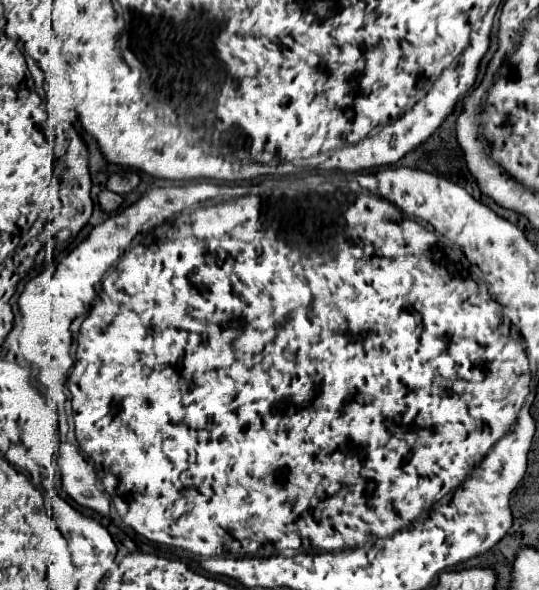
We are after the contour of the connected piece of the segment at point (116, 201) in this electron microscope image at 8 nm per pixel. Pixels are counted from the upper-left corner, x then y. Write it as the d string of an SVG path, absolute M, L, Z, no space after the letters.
M103 189L103 191L99 193L99 205L101 205L101 209L103 209L105 213L117 211L117 209L121 207L121 203L123 203L123 197L117 195L117 193L113 193L113 191L109 191L109 189Z

